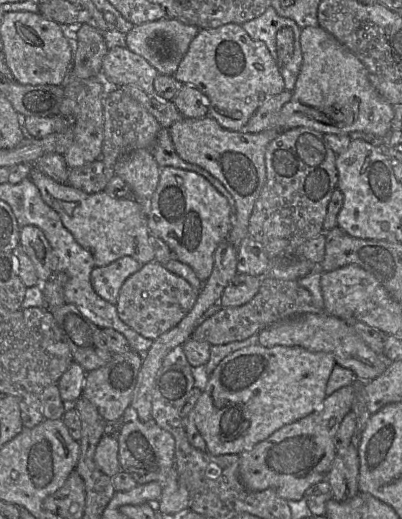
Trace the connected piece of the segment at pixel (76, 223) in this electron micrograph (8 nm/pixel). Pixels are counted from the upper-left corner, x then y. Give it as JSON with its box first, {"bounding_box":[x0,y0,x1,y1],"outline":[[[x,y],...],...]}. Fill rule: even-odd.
{"bounding_box":[28,165,155,267],"outline":[[[32,165],[28,178],[39,190],[44,203],[59,215],[76,242],[91,252],[96,267],[107,266],[124,256],[132,257],[141,264],[155,261],[146,209],[134,198],[115,198],[105,191],[86,193],[66,183],[59,184],[53,181],[42,174],[35,165]]]}

